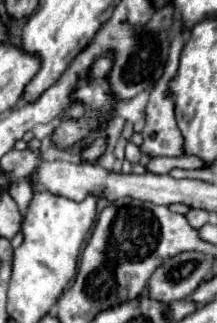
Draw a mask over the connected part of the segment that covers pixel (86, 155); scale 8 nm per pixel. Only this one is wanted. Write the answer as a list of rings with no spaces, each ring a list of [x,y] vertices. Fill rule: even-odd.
[[[100,137],[100,139],[96,139],[92,145],[84,147],[84,151],[82,151],[82,159],[88,161],[88,163],[96,163],[96,159],[104,153],[104,149],[106,149],[106,139]]]

